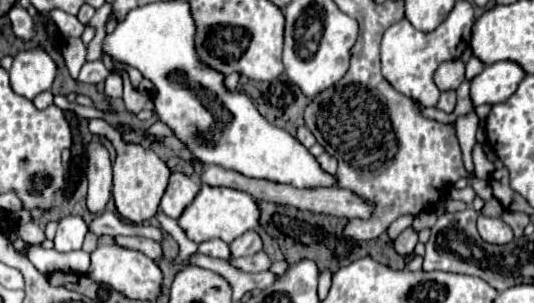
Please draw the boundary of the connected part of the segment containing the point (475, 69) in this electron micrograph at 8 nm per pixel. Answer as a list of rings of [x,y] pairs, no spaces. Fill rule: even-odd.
[[[476,57],[471,59],[466,64],[465,78],[471,81],[475,76],[480,74],[483,70],[483,63]]]

